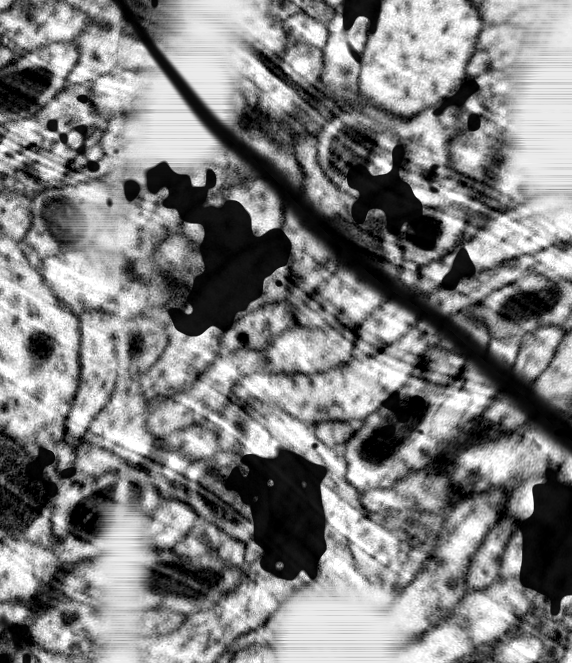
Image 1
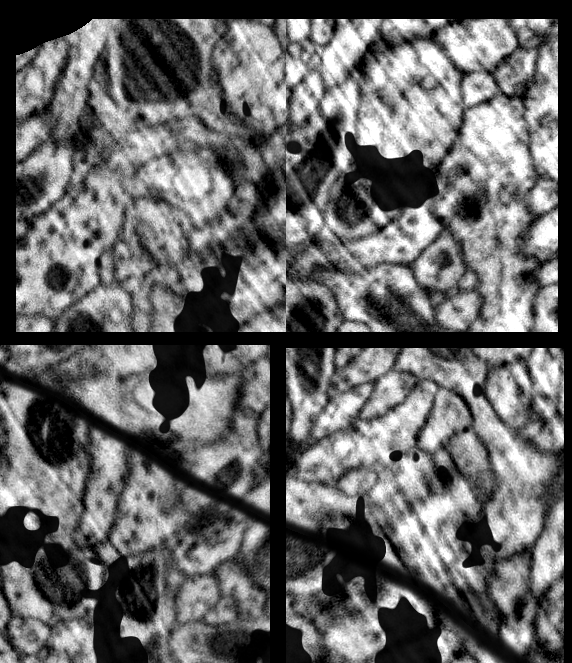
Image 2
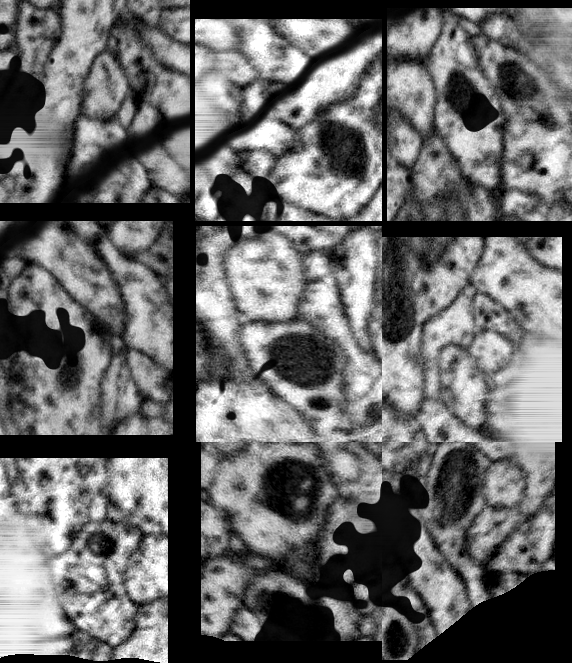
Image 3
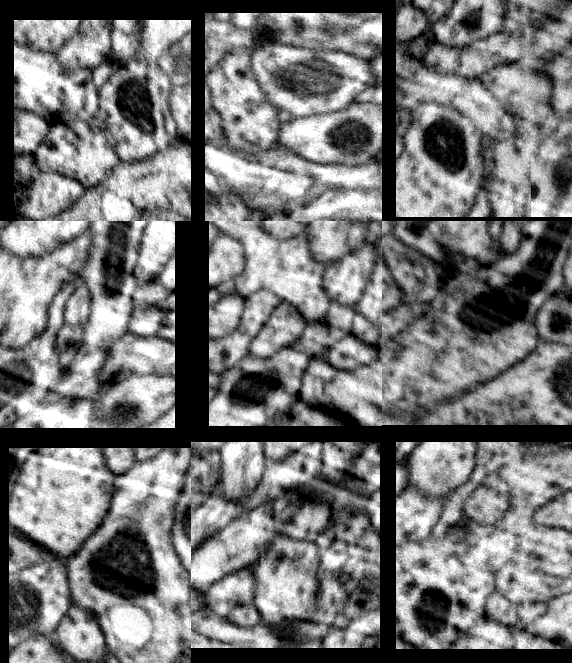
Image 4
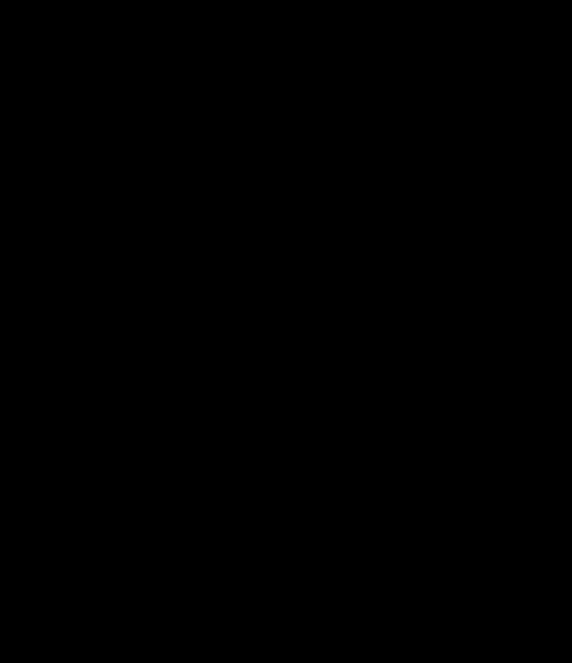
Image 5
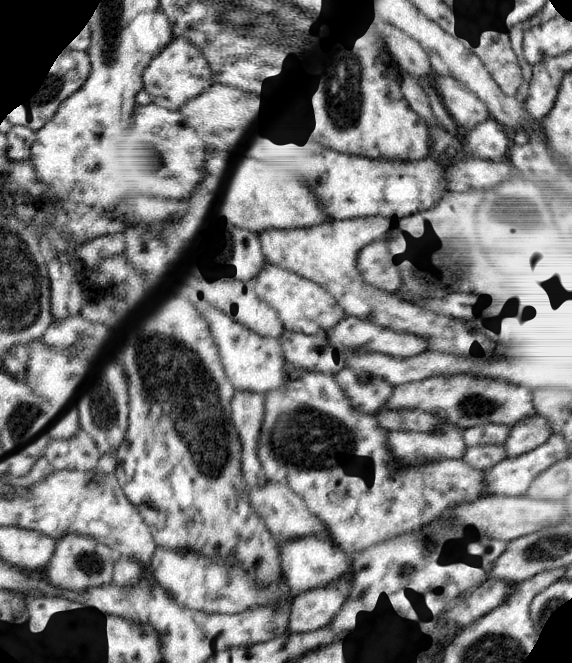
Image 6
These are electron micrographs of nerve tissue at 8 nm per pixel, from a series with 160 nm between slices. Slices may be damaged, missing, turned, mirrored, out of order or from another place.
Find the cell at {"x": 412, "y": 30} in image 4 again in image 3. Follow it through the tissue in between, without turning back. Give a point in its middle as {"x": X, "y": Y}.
{"x": 162, "y": 566}

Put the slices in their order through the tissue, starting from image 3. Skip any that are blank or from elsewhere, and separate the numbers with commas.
3, 6, 1, 2, 4

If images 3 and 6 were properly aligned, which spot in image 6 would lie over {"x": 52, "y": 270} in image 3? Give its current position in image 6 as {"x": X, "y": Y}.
{"x": 407, "y": 153}

